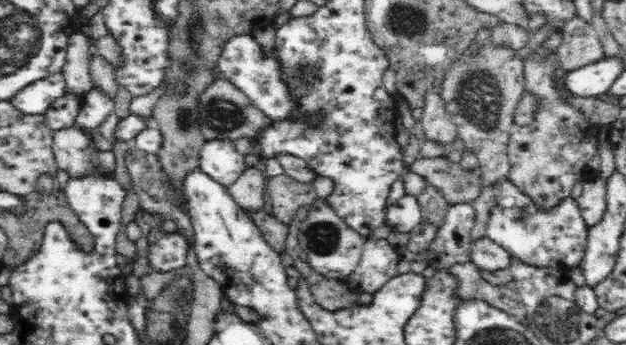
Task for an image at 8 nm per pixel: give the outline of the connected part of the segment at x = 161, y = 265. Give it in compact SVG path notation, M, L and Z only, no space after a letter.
M179 232L167 233L149 246L148 258L154 272L166 273L187 265L189 240Z

